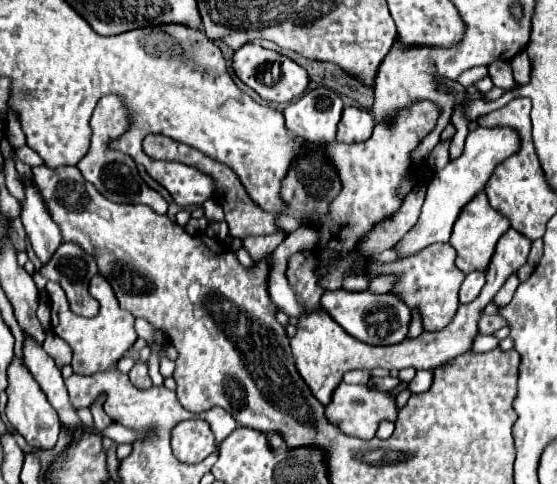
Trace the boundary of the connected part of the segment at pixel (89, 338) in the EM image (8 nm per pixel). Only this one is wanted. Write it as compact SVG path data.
M96 274L90 282L90 296L98 298L98 302L100 302L100 312L94 318L84 318L84 316L74 314L70 310L68 298L60 284L48 282L46 292L50 298L50 306L52 306L52 328L62 340L66 340L70 344L72 354L74 354L72 368L76 374L86 376L86 374L96 374L96 372L104 372L104 370L112 368L118 362L118 358L122 358L124 352L138 338L134 332L134 316L130 316L130 312L126 312L118 306L118 300L116 300L110 284L106 284L106 280L100 278L100 274Z

